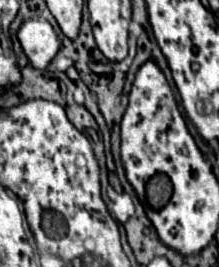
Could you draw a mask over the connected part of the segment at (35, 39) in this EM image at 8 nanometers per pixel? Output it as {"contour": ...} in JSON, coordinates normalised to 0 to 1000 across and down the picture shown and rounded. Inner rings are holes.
{"contour":[[[119,75],[82,112],[91,172],[155,255],[201,262],[274,187],[274,150],[210,75]]]}

